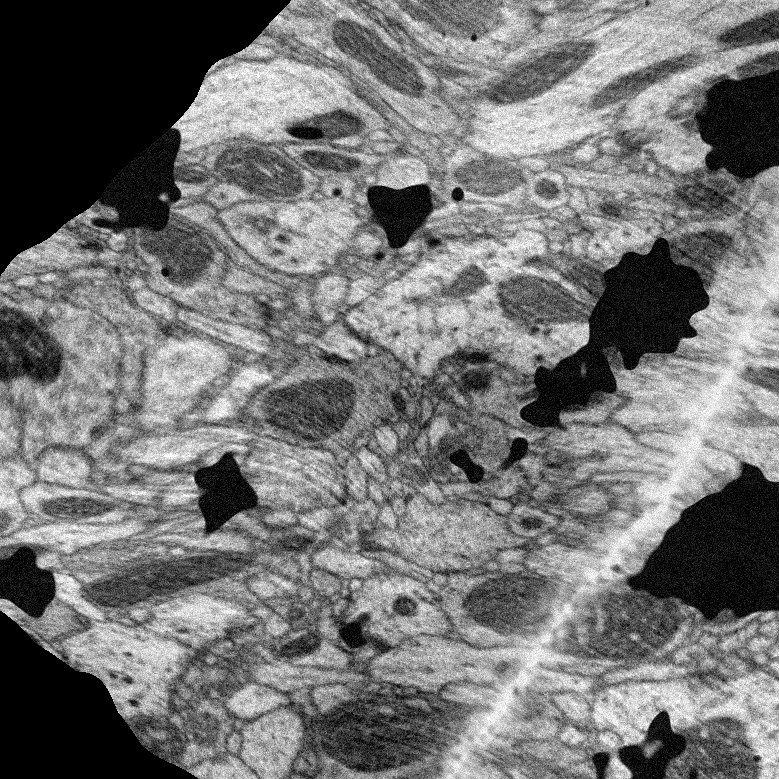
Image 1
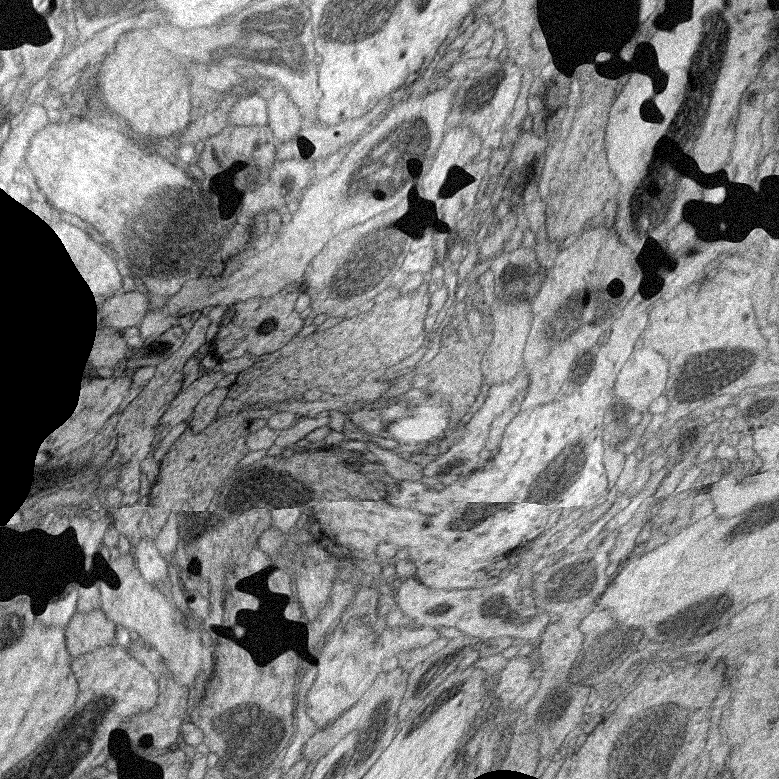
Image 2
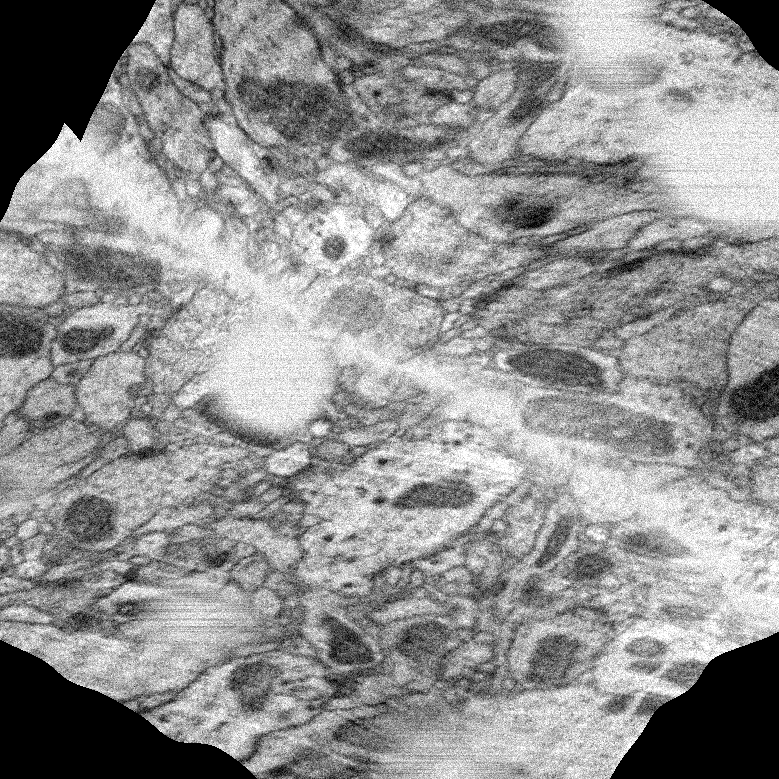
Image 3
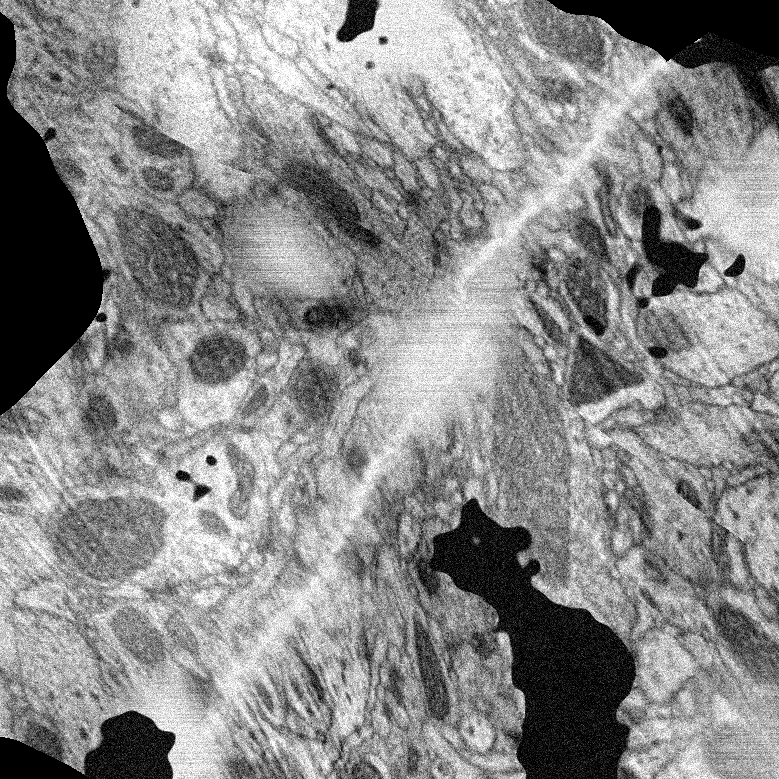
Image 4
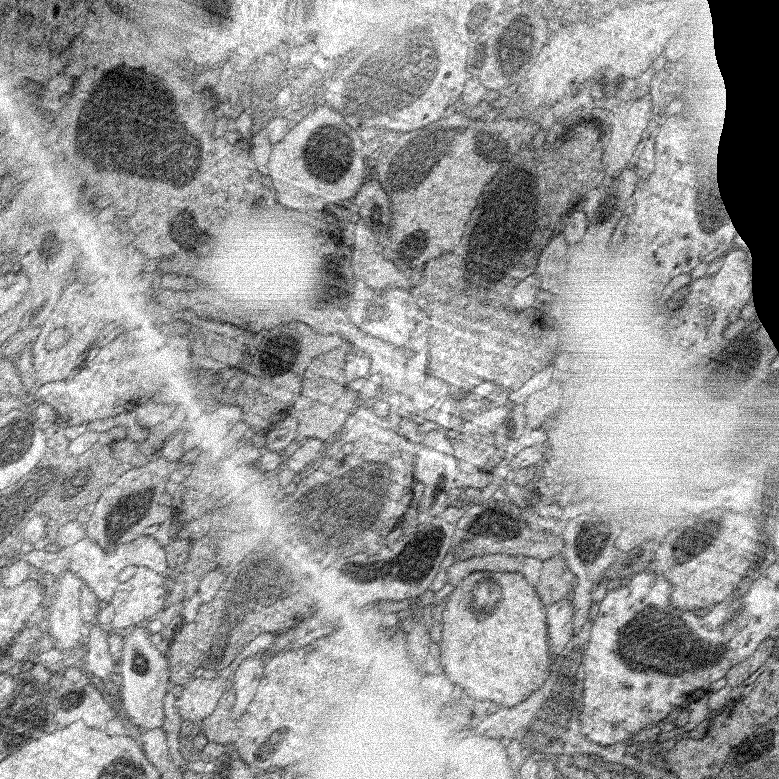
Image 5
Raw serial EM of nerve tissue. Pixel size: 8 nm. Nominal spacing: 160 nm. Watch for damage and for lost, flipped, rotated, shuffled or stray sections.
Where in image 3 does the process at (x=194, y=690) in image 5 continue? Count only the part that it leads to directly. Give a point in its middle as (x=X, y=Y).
(x=105, y=387)

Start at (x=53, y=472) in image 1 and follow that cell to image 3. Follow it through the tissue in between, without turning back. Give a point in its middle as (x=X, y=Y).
(x=43, y=404)

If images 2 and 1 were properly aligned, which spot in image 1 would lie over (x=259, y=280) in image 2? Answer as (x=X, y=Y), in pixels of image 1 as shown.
(x=441, y=650)

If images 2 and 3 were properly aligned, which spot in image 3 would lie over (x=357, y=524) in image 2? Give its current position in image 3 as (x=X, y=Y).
(x=299, y=484)

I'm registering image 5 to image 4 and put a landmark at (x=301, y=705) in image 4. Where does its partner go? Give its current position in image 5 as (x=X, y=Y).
(x=48, y=357)

